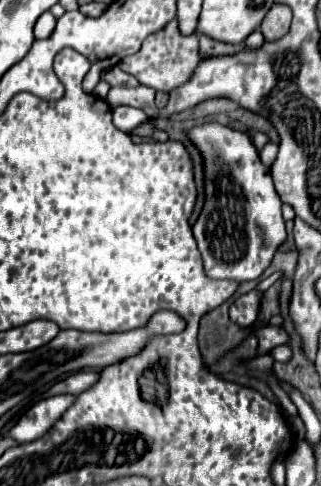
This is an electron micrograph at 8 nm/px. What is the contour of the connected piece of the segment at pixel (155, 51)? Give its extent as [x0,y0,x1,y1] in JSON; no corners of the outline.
[119,18,199,92]

